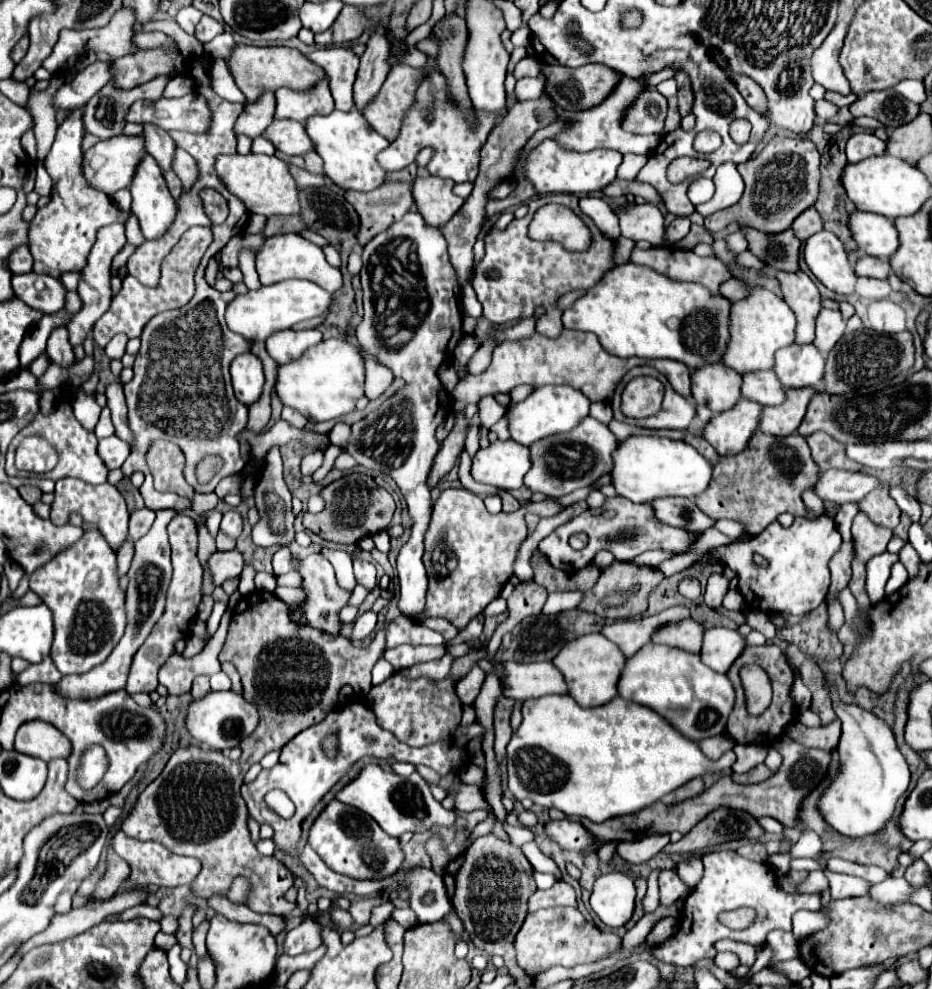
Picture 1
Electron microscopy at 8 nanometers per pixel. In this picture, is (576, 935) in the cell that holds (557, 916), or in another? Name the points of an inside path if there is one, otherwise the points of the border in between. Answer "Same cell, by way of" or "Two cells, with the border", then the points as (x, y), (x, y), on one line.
Same cell, by way of (565, 930)

